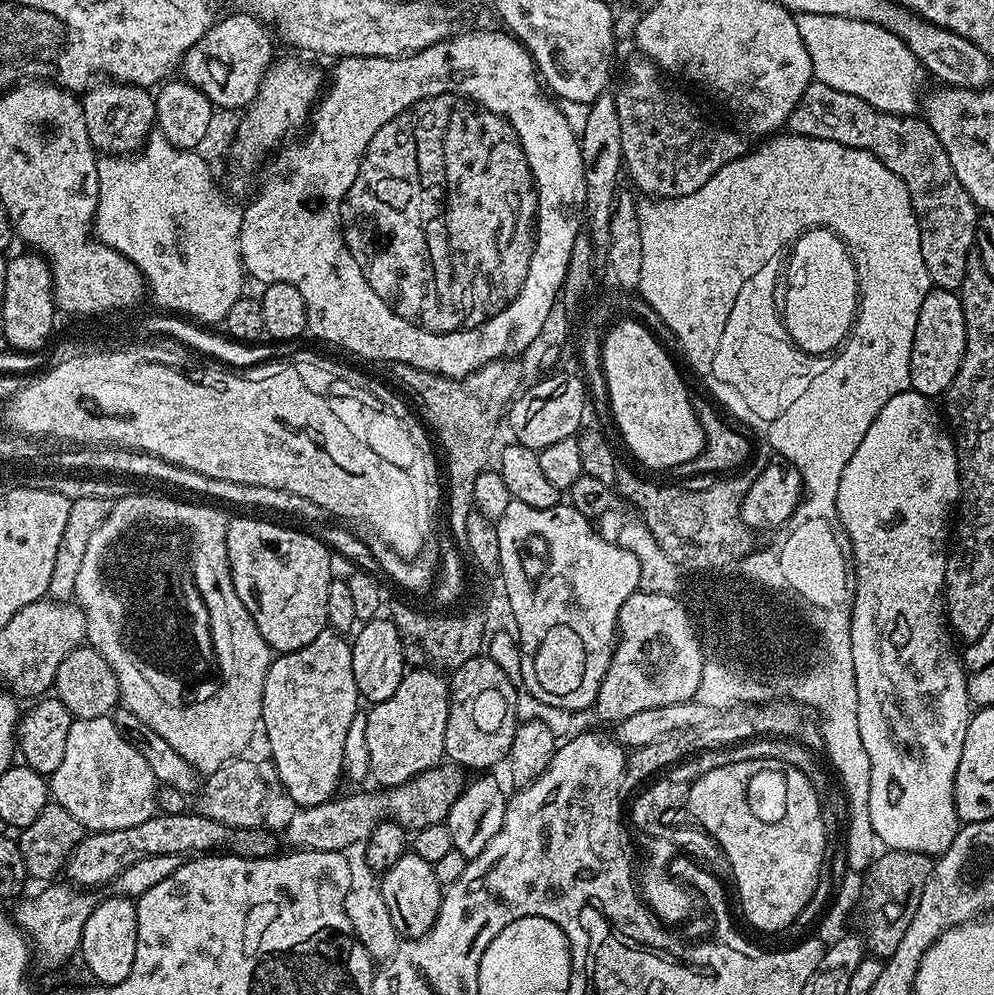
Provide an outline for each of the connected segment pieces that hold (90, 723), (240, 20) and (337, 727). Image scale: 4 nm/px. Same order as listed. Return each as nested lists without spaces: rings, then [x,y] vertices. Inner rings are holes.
[[[111,715],[73,719],[62,763],[50,777],[50,796],[74,814],[81,828],[88,832],[105,832],[139,826],[157,815],[156,788],[154,770],[146,766],[140,749],[118,730]]]
[[[239,10],[233,13],[233,16],[228,16],[225,20],[223,17],[213,24],[212,28],[202,38],[198,38],[194,47],[184,55],[182,76],[189,84],[202,90],[202,94],[206,94],[206,98],[210,98],[210,102],[217,109],[244,110],[256,99],[262,78],[274,62],[274,55],[272,56],[274,36],[269,25],[256,20],[250,14]]]
[[[326,630],[314,638],[306,646],[302,646],[293,652],[286,652],[277,655],[273,659],[270,670],[266,674],[266,686],[262,690],[262,732],[268,735],[268,748],[272,751],[272,764],[276,767],[276,776],[280,779],[280,784],[284,787],[284,792],[293,800],[293,805],[305,808],[306,806],[318,806],[322,802],[333,799],[337,795],[340,780],[344,776],[344,751],[346,750],[346,730],[350,730],[350,722],[354,722],[354,714],[361,703],[360,692],[354,682],[354,666],[352,665],[352,645],[339,632]]]

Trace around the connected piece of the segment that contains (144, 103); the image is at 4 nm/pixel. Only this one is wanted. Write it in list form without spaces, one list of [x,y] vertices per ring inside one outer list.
[[[107,82],[93,83],[83,93],[82,103],[86,118],[86,134],[92,147],[100,154],[126,156],[135,154],[156,128],[156,98],[149,89],[136,84]]]

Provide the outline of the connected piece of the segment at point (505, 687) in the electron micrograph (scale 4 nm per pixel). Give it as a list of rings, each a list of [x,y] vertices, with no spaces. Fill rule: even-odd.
[[[487,654],[462,662],[450,676],[448,717],[444,754],[449,761],[465,769],[492,770],[496,763],[507,761],[518,727],[516,713],[517,685],[512,684],[502,666]]]

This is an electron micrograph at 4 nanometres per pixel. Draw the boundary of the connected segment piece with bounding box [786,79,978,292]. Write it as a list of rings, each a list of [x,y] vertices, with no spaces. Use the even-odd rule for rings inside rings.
[[[813,79],[812,83],[806,86],[806,90],[802,94],[802,98],[798,102],[798,106],[790,114],[786,125],[789,133],[797,136],[809,136],[810,138],[822,138],[829,142],[838,142],[846,149],[858,152],[873,152],[877,160],[883,162],[889,170],[898,178],[902,178],[905,189],[910,194],[910,202],[912,209],[916,215],[916,221],[920,227],[920,245],[922,246],[922,262],[926,262],[926,274],[930,274],[933,285],[947,292],[956,292],[962,286],[962,282],[966,278],[966,270],[968,269],[968,257],[973,251],[976,242],[976,225],[978,223],[978,209],[974,201],[970,198],[970,194],[966,190],[966,186],[962,186],[962,182],[958,182],[958,174],[954,174],[954,165],[950,163],[950,154],[946,154],[946,150],[942,146],[942,142],[938,142],[938,134],[934,134],[934,130],[928,125],[927,119],[920,118],[912,114],[897,114],[895,112],[880,112],[874,106],[870,106],[868,102],[862,98],[858,98],[854,94],[846,94],[842,90],[834,90],[834,86],[830,86],[826,82]]]

